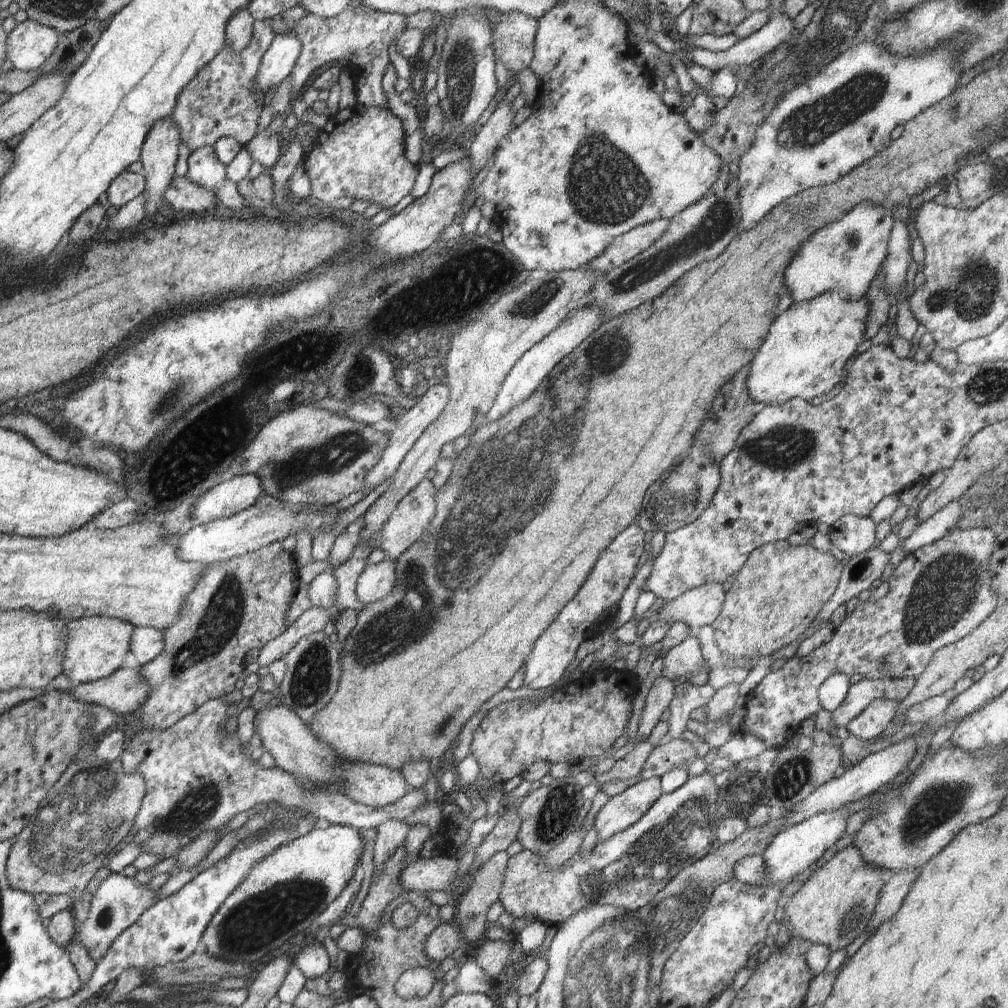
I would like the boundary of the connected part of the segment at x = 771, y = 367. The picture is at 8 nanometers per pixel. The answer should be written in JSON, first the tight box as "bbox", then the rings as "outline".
{"bbox":[747,288,868,406],"outline":[[[840,288],[810,301],[794,301],[772,322],[770,332],[752,360],[747,378],[749,396],[766,406],[783,404],[794,398],[812,401],[829,393],[842,381],[846,362],[865,341],[868,310],[867,296],[858,301],[846,301]]]}

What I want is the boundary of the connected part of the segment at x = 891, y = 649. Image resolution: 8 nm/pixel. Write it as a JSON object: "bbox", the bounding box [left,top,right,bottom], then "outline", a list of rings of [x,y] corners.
{"bbox":[740,527,1001,749],"outline":[[[953,527],[945,536],[942,536],[937,542],[933,544],[918,548],[918,550],[913,551],[912,554],[908,555],[904,560],[894,567],[894,574],[892,574],[889,580],[889,592],[880,598],[877,602],[871,602],[870,600],[864,601],[861,599],[860,603],[857,604],[856,609],[850,615],[846,616],[846,619],[842,622],[842,625],[834,630],[834,635],[832,640],[827,644],[823,644],[820,648],[816,648],[808,656],[796,659],[791,657],[782,666],[782,669],[776,672],[770,672],[754,690],[747,696],[747,704],[744,706],[746,709],[746,715],[744,722],[740,726],[740,731],[742,734],[752,734],[767,745],[767,748],[777,748],[782,749],[784,745],[794,736],[797,735],[797,731],[801,728],[802,722],[804,720],[818,715],[820,712],[821,705],[819,702],[819,689],[820,686],[834,674],[841,673],[846,677],[850,678],[853,674],[860,674],[864,679],[873,679],[880,681],[883,679],[918,679],[928,667],[931,662],[933,655],[943,647],[955,644],[965,638],[969,633],[972,633],[989,615],[992,615],[996,608],[1000,605],[1001,600],[993,592],[991,584],[989,583],[989,561],[992,557],[992,552],[996,543],[997,529],[990,529],[986,527],[975,527],[974,529],[959,529]]]}

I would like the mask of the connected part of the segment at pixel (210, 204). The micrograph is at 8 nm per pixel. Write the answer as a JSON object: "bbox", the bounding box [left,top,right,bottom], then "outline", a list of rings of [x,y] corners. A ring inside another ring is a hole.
{"bbox":[165,177,219,217],"outline":[[[176,177],[172,180],[169,190],[165,193],[165,201],[172,205],[175,211],[183,211],[190,213],[195,217],[203,217],[207,212],[212,212],[219,205],[219,201],[214,191],[208,191],[204,188],[196,186],[187,177]]]}

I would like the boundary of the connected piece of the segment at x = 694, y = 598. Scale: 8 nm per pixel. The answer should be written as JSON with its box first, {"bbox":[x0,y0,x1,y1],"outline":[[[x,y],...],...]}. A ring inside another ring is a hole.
{"bbox":[657,583,725,632],"outline":[[[704,583],[703,586],[688,590],[680,597],[664,601],[657,618],[670,624],[682,622],[696,632],[706,625],[712,625],[720,614],[725,602],[723,586]]]}

